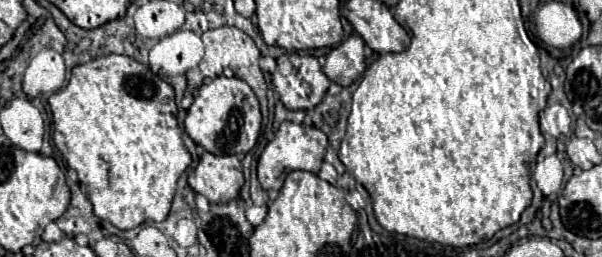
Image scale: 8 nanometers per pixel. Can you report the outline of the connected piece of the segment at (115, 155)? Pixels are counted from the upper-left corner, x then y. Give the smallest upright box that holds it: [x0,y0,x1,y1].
[48,54,192,230]

